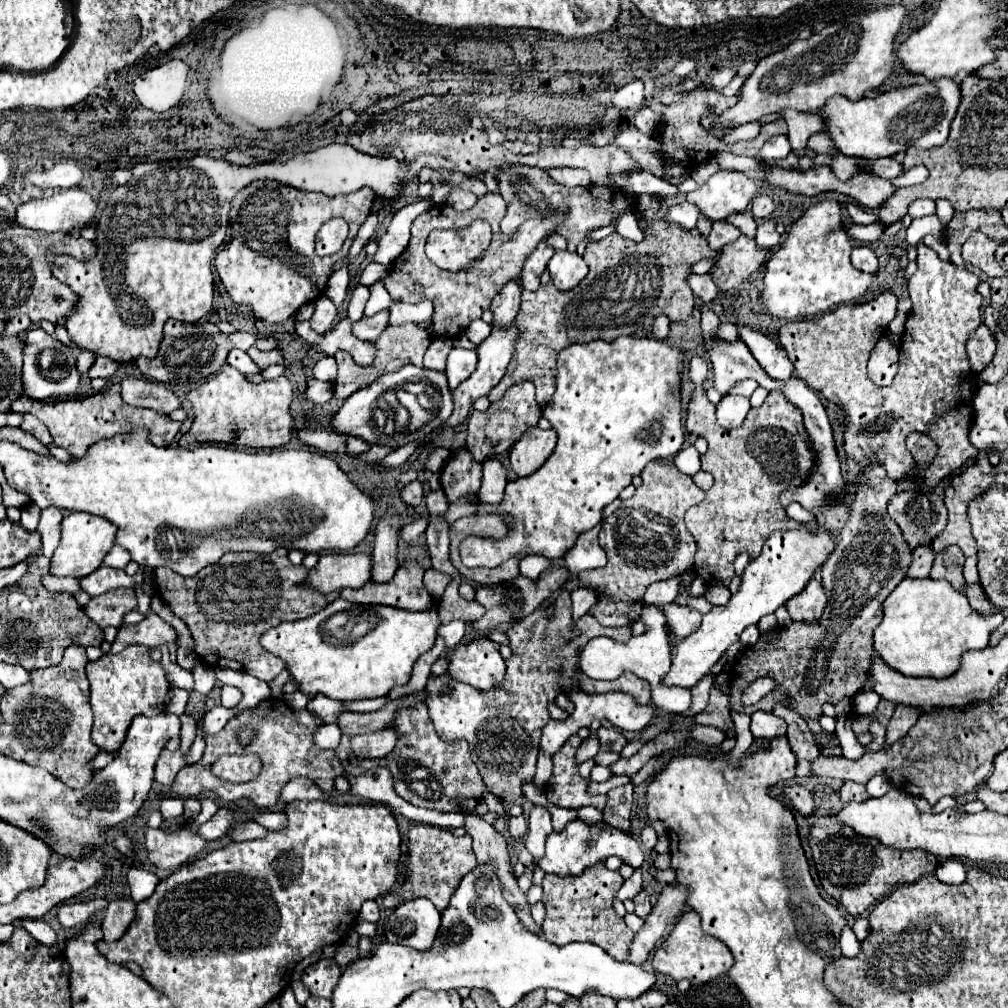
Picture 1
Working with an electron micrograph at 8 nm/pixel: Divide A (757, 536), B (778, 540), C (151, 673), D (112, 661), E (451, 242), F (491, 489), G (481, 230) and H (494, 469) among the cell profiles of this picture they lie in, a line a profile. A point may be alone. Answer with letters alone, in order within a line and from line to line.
A
B
C D
E G
F H

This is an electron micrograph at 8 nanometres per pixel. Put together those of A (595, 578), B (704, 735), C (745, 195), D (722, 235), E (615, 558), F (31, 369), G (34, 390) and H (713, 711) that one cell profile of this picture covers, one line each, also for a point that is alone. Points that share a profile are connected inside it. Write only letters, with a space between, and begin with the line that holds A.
A E
B
C
D
F G
H

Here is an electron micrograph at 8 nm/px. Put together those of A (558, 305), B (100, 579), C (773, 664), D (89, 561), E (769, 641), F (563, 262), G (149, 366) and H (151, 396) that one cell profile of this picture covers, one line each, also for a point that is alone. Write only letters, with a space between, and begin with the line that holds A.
A
B
C E
D
F
G
H

